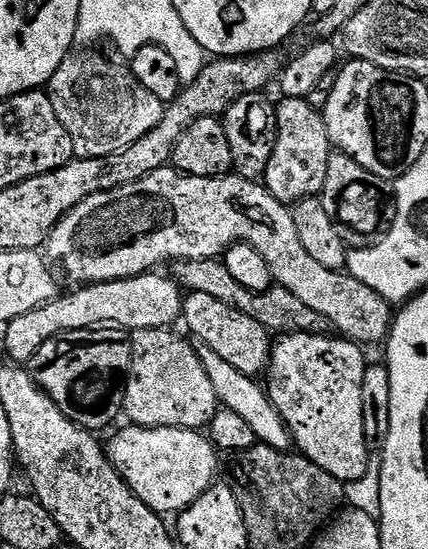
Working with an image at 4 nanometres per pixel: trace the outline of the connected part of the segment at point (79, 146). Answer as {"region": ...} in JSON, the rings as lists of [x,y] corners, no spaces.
{"region":[[[99,48],[80,50],[83,50],[80,54],[68,54],[61,68],[53,72],[45,93],[53,104],[53,112],[57,112],[57,120],[65,124],[65,132],[73,140],[75,158],[109,156],[153,132],[161,124],[165,103],[157,100],[153,92],[141,88],[122,57],[102,54]]]}

